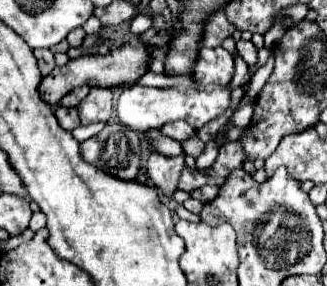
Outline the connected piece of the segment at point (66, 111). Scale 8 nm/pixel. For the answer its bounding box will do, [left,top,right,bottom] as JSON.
[56,108,80,130]

